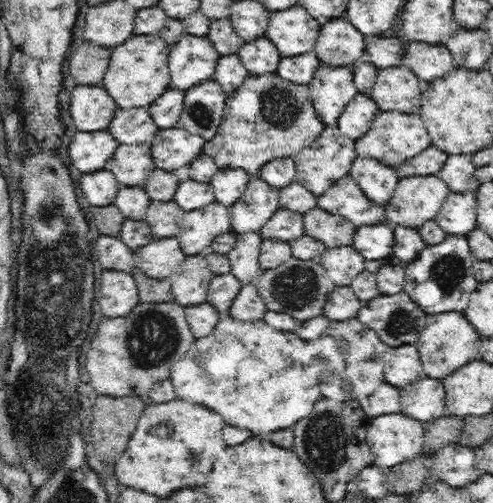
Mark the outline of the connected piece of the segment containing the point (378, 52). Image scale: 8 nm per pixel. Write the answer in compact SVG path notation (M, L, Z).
M371 35L367 40L366 52L371 55L371 63L379 69L403 65L401 62L406 54L398 36Z

